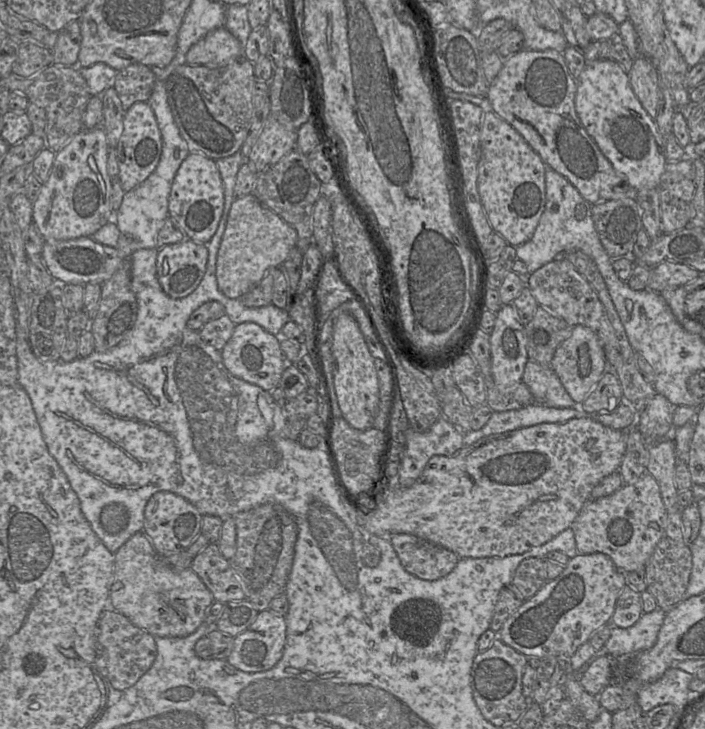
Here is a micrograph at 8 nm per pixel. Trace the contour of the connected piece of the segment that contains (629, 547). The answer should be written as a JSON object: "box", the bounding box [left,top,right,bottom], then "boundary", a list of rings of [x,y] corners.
{"box":[573,473,668,574],"boundary":[[[645,473],[636,483],[623,485],[615,493],[596,500],[589,499],[573,522],[576,548],[579,554],[603,553],[625,574],[645,568],[658,542],[666,536],[668,512],[663,503],[656,479]]]}

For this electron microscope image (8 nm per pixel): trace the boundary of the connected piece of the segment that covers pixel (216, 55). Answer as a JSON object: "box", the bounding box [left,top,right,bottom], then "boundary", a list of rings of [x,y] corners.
{"box":[186,27,244,67],"boundary":[[[220,27],[193,44],[186,54],[186,61],[190,65],[219,67],[239,56],[244,56],[243,46],[226,27]]]}

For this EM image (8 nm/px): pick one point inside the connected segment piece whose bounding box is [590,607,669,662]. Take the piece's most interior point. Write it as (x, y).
(641, 636)

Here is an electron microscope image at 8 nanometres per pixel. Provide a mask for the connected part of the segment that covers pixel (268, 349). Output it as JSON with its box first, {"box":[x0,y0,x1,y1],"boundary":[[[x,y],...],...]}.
{"box":[221,322,288,392],"boundary":[[[245,322],[235,326],[233,334],[221,350],[225,368],[235,377],[271,392],[279,386],[288,362],[280,347],[279,335],[273,335],[260,325]]]}

